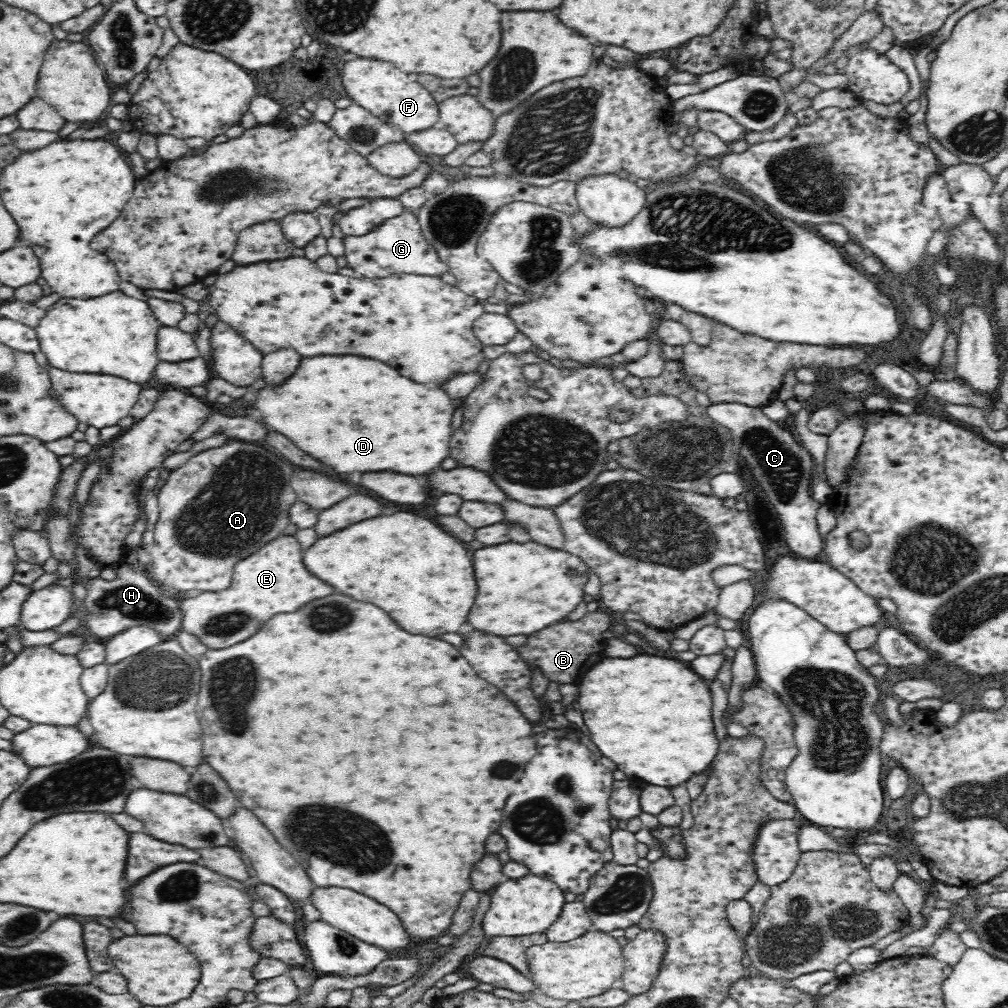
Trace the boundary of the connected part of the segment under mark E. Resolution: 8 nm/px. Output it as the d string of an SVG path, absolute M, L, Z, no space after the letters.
M280 535L264 548L240 560L234 568L230 588L218 592L201 592L194 597L180 600L183 620L182 631L198 637L200 643L214 650L228 648L250 638L260 626L280 612L296 612L296 606L312 598L330 596L334 588L314 580L302 564L302 546L294 535Z

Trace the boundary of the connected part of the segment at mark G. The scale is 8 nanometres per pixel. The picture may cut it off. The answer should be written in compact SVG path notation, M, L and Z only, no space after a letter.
M403 209L400 216L384 223L362 236L344 236L344 256L348 267L365 277L376 278L396 274L419 274L420 276L442 277L450 268L442 264L431 244L427 244L419 226L416 212Z

